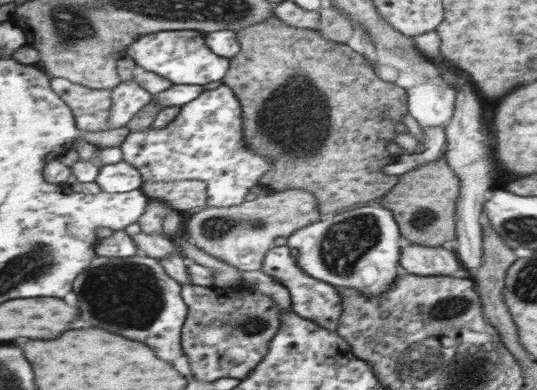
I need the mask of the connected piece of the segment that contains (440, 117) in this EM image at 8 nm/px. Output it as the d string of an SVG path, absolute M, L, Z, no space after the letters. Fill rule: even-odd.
M440 76L408 89L409 115L421 127L444 126L452 116L456 91L441 81Z

